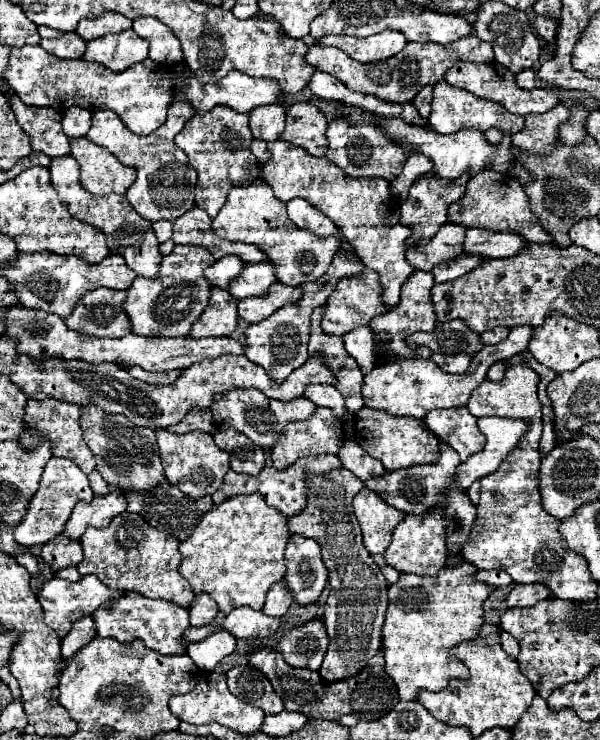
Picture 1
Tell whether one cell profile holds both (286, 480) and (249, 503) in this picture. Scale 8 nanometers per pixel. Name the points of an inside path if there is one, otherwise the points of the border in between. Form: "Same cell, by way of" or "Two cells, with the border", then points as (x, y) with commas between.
Two cells, with the border (213, 504), (221, 504), (224, 500), (229, 500), (239, 495), (260, 493), (261, 497), (264, 497), (264, 500), (270, 506), (277, 508), (287, 517)

